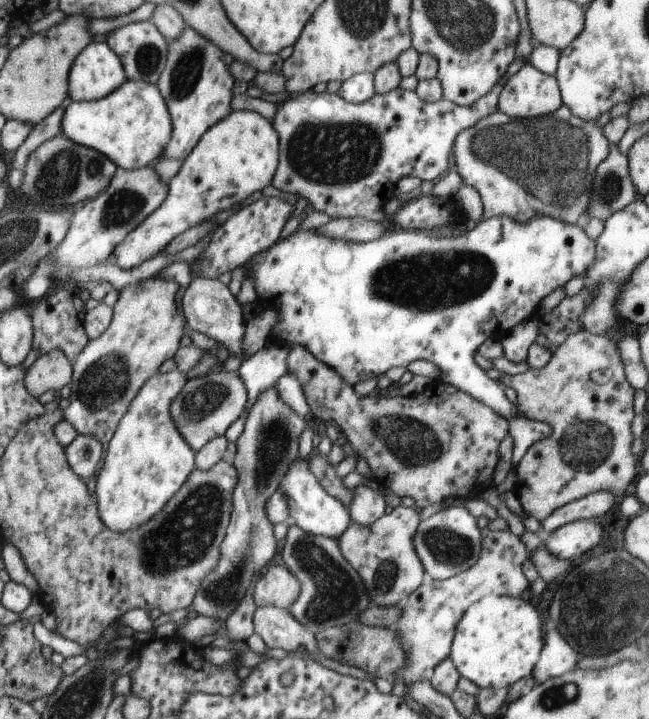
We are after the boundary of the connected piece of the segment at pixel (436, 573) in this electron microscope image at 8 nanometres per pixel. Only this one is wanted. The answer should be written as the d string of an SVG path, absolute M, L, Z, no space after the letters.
M451 506L420 521L414 534L414 548L426 572L433 579L446 580L460 572L466 572L476 564L481 553L481 532L477 518L465 506Z

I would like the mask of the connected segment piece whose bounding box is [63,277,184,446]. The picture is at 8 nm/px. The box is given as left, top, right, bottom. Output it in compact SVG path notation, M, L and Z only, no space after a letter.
M158 277L120 290L110 326L102 336L89 339L74 362L70 405L63 420L70 422L78 435L92 435L106 446L140 387L164 360L176 355L184 334L183 309L174 306L176 292L178 283Z

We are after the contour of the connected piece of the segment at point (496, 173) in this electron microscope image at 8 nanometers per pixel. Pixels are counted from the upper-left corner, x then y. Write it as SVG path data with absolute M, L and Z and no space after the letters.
M563 104L548 116L530 119L513 119L497 110L476 122L472 128L462 130L455 138L453 153L464 185L474 186L480 193L483 204L480 221L506 216L514 222L525 223L534 216L547 216L578 225L587 219L594 174L608 156L609 142L596 120L582 120Z

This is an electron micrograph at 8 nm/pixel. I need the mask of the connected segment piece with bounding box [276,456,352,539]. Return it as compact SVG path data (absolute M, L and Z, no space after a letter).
M296 456L292 466L288 468L286 476L278 484L276 492L282 492L286 496L291 522L296 526L300 526L304 532L308 532L312 536L340 538L352 521L350 511L346 505L342 504L341 500L330 496L330 493L327 493L325 488L322 488L316 476L310 472L308 461L306 458L302 460L300 456Z

